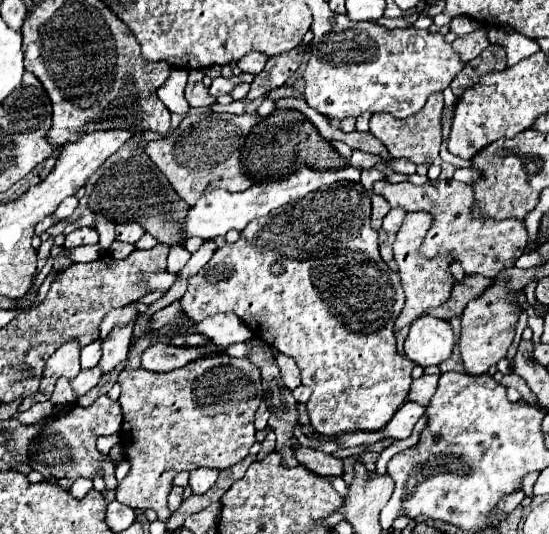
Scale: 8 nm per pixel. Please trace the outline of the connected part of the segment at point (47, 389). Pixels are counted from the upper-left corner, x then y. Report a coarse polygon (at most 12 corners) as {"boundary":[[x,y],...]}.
{"boundary":[[66,341],[48,359],[40,389],[20,411],[48,401],[58,377],[76,377],[82,345]]}

